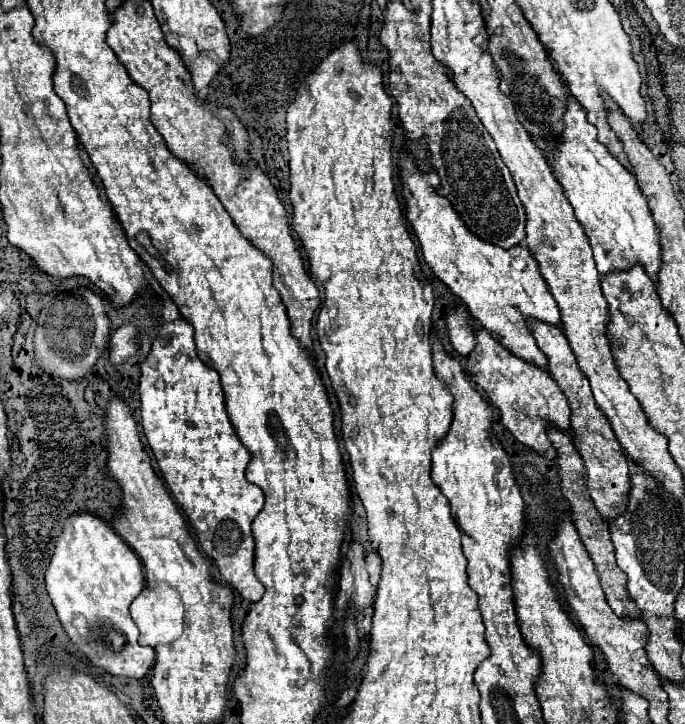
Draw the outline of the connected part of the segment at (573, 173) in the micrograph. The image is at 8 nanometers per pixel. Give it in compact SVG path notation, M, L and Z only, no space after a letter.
M564 81L562 85L566 91L566 111L562 117L564 131L550 141L548 165L562 185L566 199L572 203L578 223L584 227L594 251L596 267L600 275L606 275L612 269L626 269L640 263L656 281L660 269L660 243L648 203L640 193L634 175L608 151L604 143L598 143L598 131L588 123L586 109L570 93L568 83Z

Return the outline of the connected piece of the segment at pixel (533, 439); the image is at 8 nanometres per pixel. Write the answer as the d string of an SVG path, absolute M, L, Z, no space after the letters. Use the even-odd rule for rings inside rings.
M476 319L472 323L472 331L476 335L476 349L466 357L466 369L472 381L482 387L488 399L500 409L502 423L516 437L516 441L532 447L534 451L544 453L548 459L554 459L556 451L546 435L546 425L552 423L562 431L570 431L570 407L566 397L562 397L558 385L544 369L522 357L516 357L502 343L498 343L498 339L490 335L490 331L480 327Z

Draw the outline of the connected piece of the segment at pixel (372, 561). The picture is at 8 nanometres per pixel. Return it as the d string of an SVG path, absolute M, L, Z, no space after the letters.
M372 551L366 555L366 571L370 575L370 585L376 587L378 581L380 581L380 559L378 559L378 553Z

